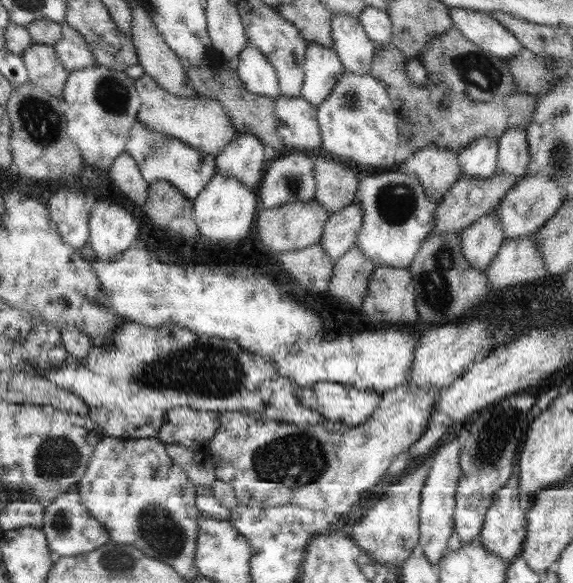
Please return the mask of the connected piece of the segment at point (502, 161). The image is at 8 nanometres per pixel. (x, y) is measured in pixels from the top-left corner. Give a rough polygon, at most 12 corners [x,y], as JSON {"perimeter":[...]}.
{"perimeter":[[524,128],[498,139],[497,172],[523,178],[528,166]]}

